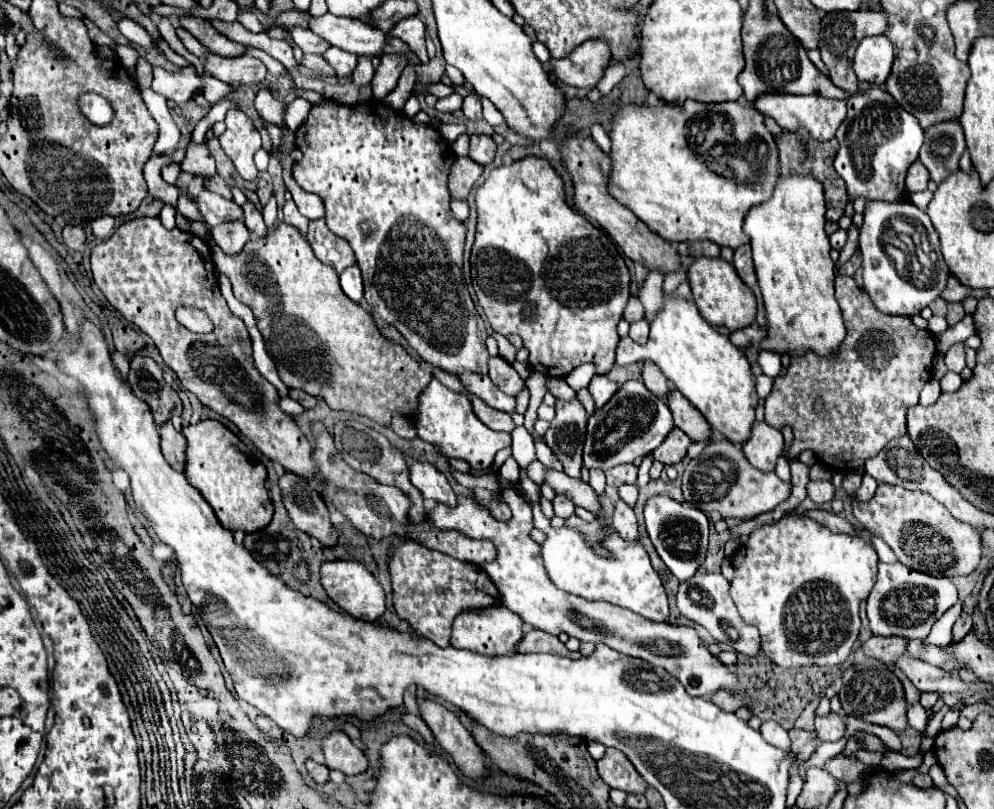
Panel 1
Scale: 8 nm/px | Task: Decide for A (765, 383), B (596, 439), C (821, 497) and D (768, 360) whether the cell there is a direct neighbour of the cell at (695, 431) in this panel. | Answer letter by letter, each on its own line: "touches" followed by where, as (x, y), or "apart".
A: apart
B: touches (671, 411)
C: apart
D: apart

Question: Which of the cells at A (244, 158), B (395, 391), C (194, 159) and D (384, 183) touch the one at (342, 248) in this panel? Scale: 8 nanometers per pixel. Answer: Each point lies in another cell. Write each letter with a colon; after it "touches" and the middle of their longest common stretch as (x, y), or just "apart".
A: apart
B: touches (319, 258)
C: apart
D: touches (343, 239)

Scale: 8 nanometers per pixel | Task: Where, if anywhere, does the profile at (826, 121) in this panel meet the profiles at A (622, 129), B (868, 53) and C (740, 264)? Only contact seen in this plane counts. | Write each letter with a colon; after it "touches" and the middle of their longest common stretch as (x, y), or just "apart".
A: touches (757, 110)
B: apart
C: apart

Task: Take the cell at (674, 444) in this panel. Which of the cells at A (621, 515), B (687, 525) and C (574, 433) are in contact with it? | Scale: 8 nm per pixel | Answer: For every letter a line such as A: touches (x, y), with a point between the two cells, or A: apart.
A: apart
B: apart
C: apart

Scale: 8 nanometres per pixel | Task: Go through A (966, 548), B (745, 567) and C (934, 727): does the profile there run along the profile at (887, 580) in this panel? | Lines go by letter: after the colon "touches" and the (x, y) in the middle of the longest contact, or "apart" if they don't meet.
A: touches (923, 572)
B: touches (875, 581)
C: apart

